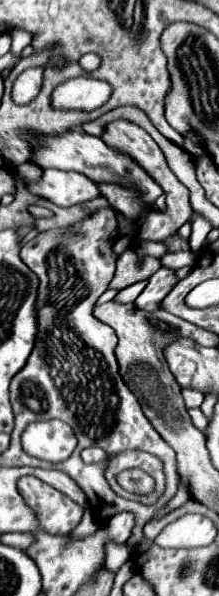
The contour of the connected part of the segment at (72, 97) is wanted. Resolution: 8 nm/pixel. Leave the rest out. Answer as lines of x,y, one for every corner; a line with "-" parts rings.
91,77
69,79
55,87
51,107
61,111
93,111
109,101
113,87
105,81

